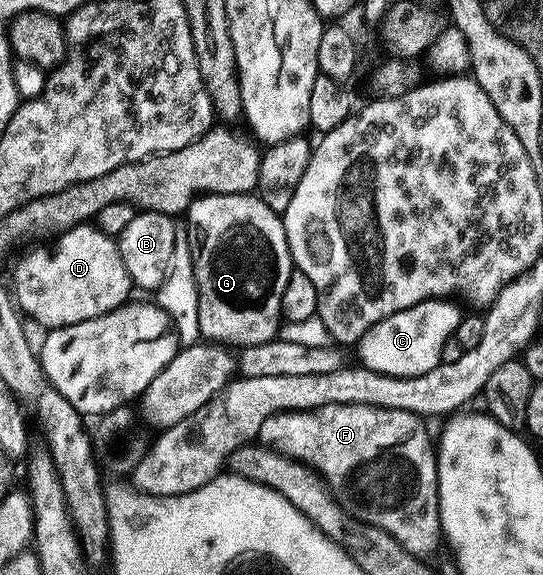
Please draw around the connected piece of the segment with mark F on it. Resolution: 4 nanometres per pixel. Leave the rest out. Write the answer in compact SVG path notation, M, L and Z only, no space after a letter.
M324 404L322 408L312 408L309 412L275 413L271 418L267 418L267 422L263 422L263 426L259 426L257 440L264 444L266 448L273 448L276 452L290 456L292 460L299 460L301 463L309 465L325 481L350 516L356 516L358 520L365 524L374 524L383 530L387 530L387 534L391 534L391 538L399 541L412 556L425 558L428 557L428 552L436 550L437 543L442 543L443 533L441 531L441 512L437 508L437 458L435 448L434 445L429 445L429 436L425 433L425 428L421 424L424 423L413 413L395 410L394 408L377 408L373 404Z

